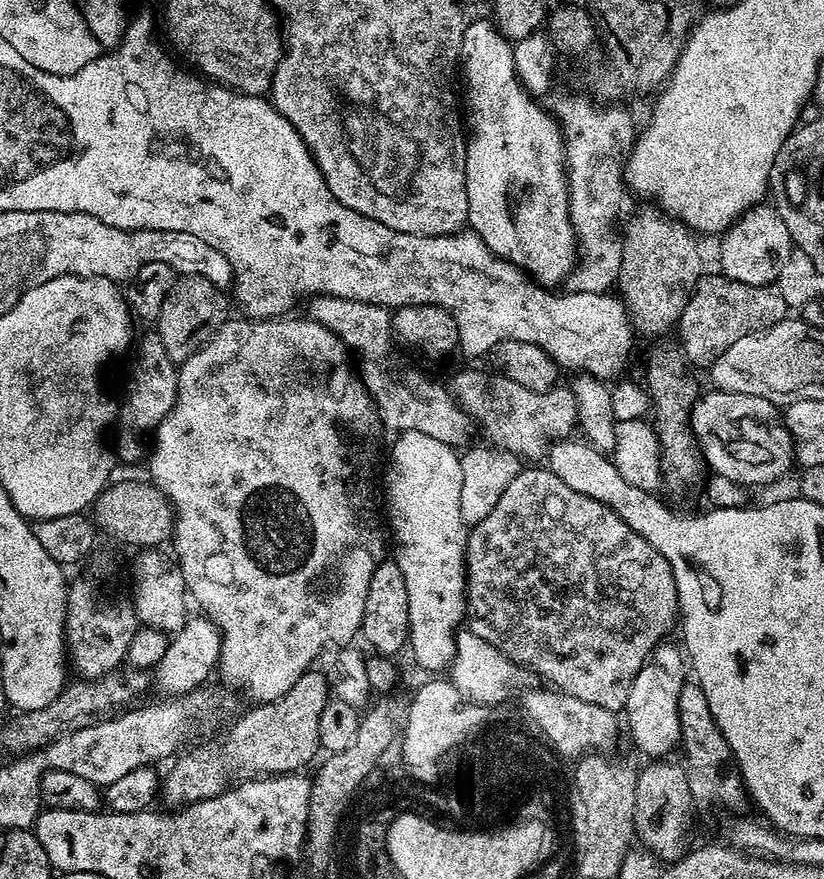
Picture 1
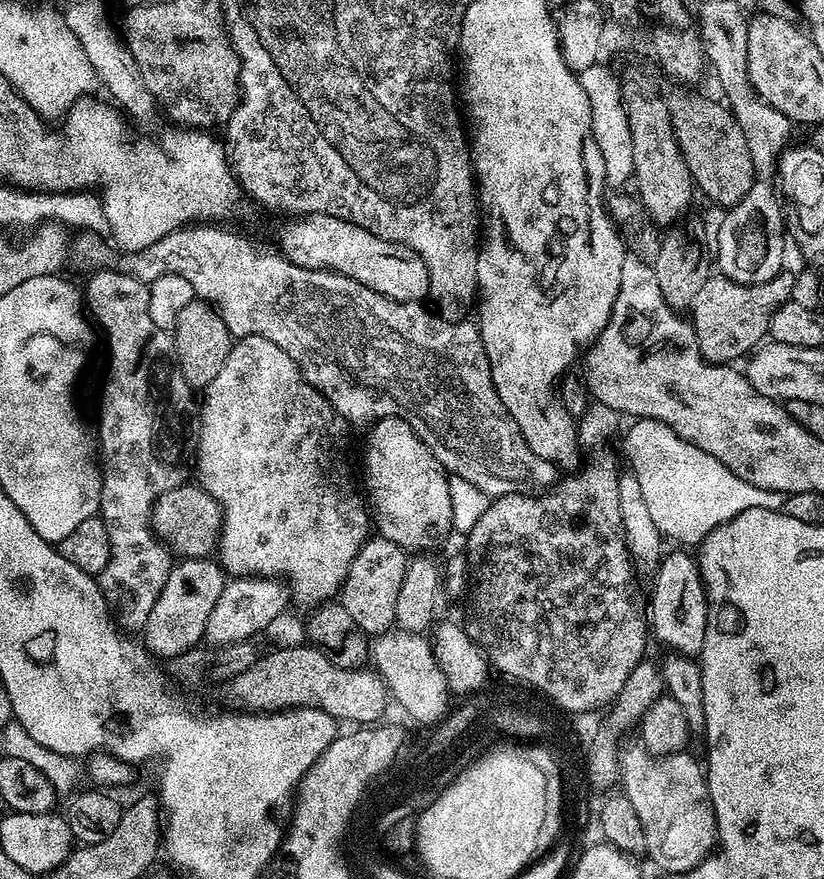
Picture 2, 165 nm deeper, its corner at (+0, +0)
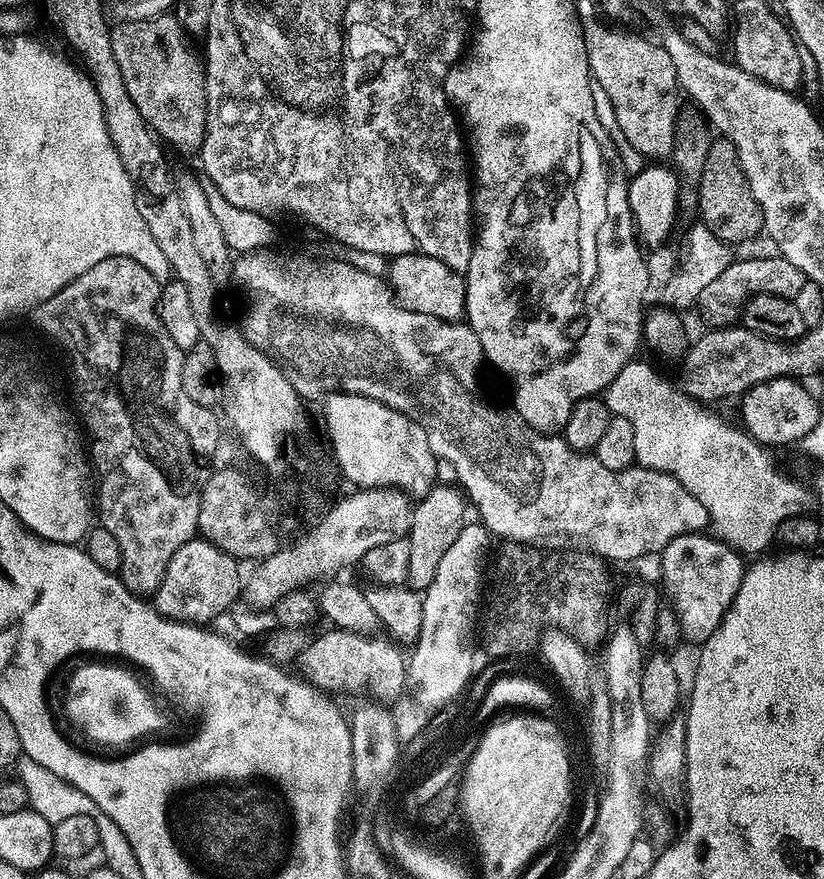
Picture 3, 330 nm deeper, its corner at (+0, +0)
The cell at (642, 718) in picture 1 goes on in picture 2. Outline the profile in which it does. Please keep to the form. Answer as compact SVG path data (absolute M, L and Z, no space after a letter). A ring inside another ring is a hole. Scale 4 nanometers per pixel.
M676 550L661 559L655 569L656 581L652 584L652 624L650 620L650 632L665 644L668 650L673 653L680 653L683 656L699 657L702 650L702 642L706 638L706 622L708 621L708 599L704 593L704 579L700 577L700 565L697 557L692 556L691 551Z

